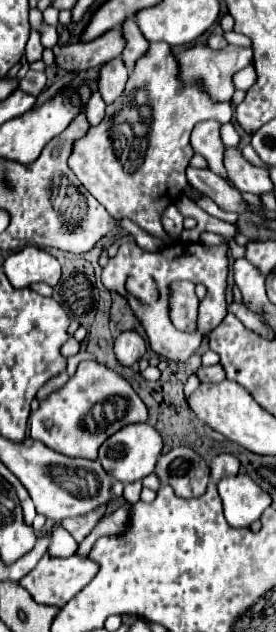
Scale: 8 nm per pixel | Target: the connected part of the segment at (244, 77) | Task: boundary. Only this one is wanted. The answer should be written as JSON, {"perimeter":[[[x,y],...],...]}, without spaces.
{"perimeter":[[[247,66],[247,68],[243,68],[241,72],[237,72],[237,74],[235,74],[235,80],[233,80],[235,88],[239,88],[239,90],[251,88],[253,82],[255,82],[255,68],[253,68],[253,66]]]}

